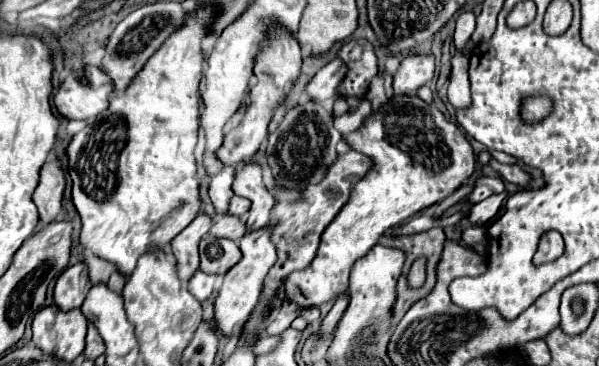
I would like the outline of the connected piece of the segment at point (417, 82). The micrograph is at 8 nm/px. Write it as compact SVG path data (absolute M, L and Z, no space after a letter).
M410 55L406 57L396 75L394 75L394 91L398 95L416 95L416 91L430 83L434 77L434 57L432 55Z

